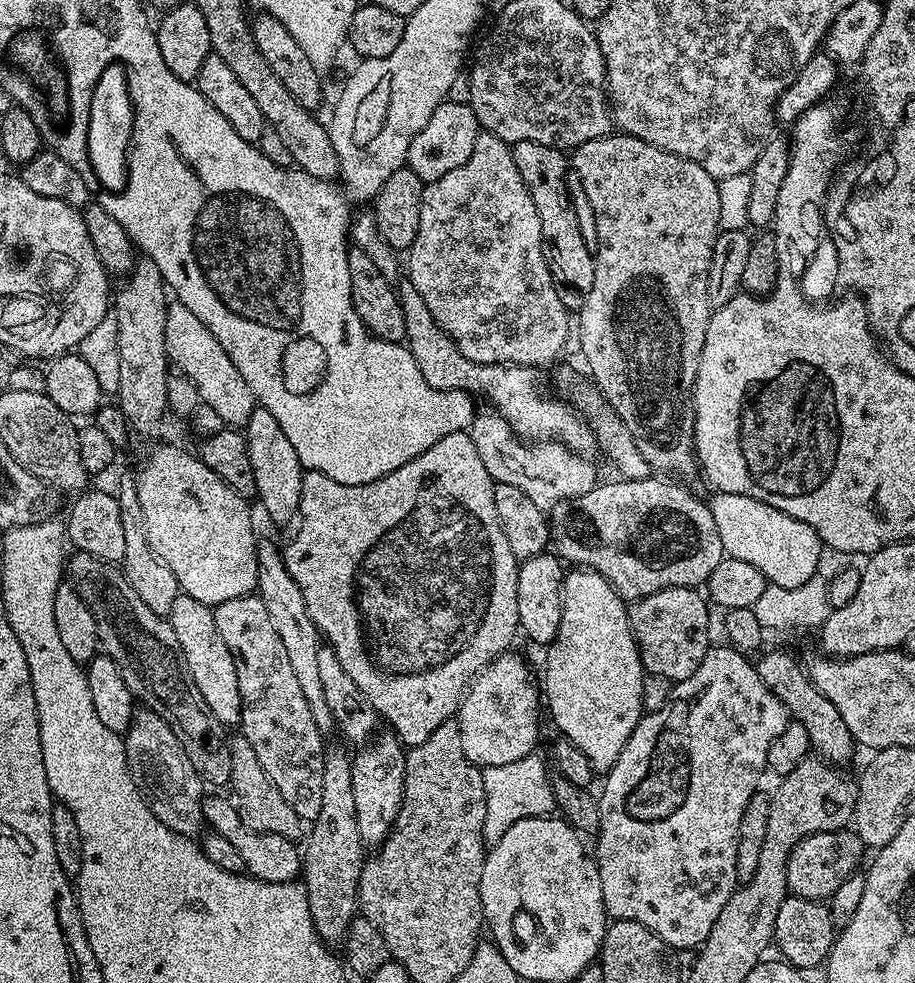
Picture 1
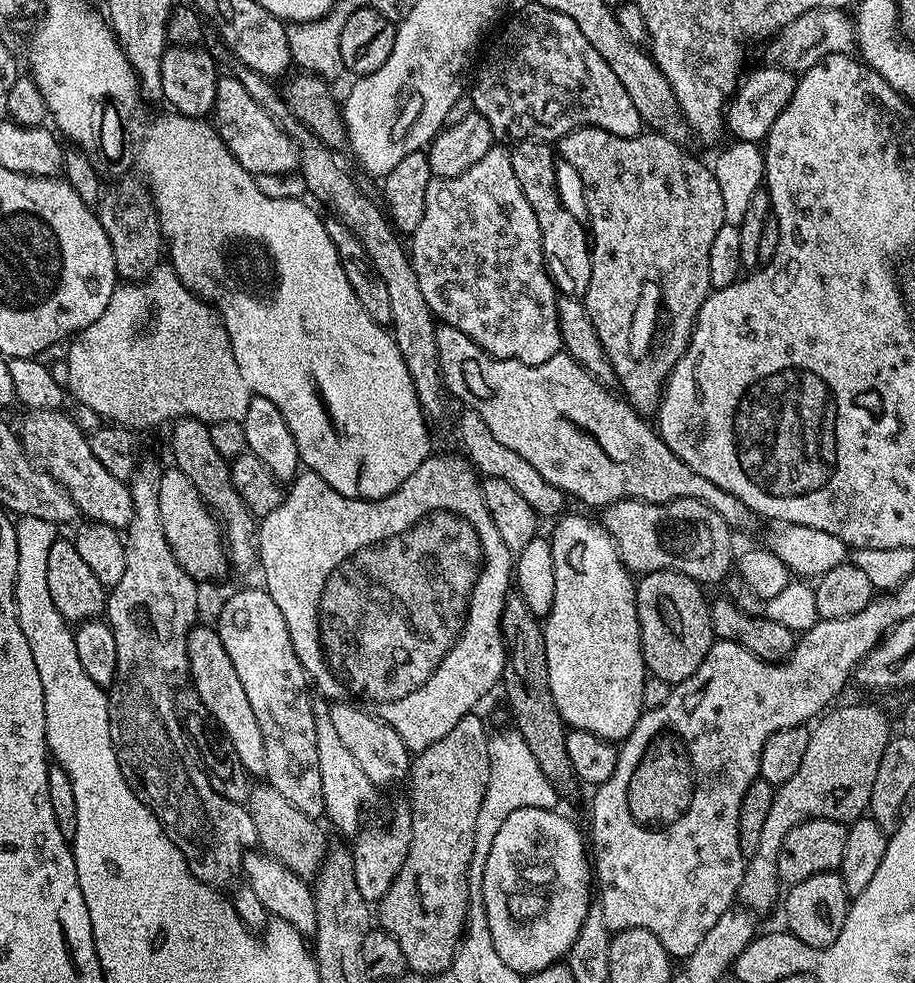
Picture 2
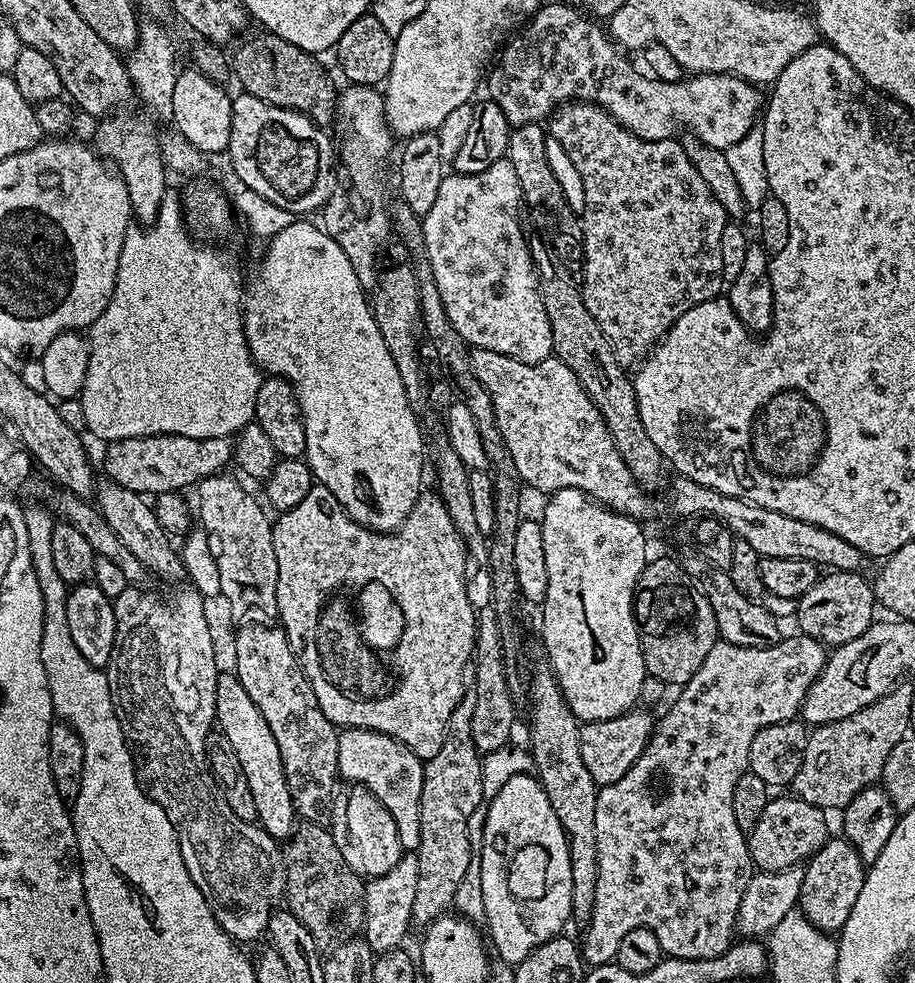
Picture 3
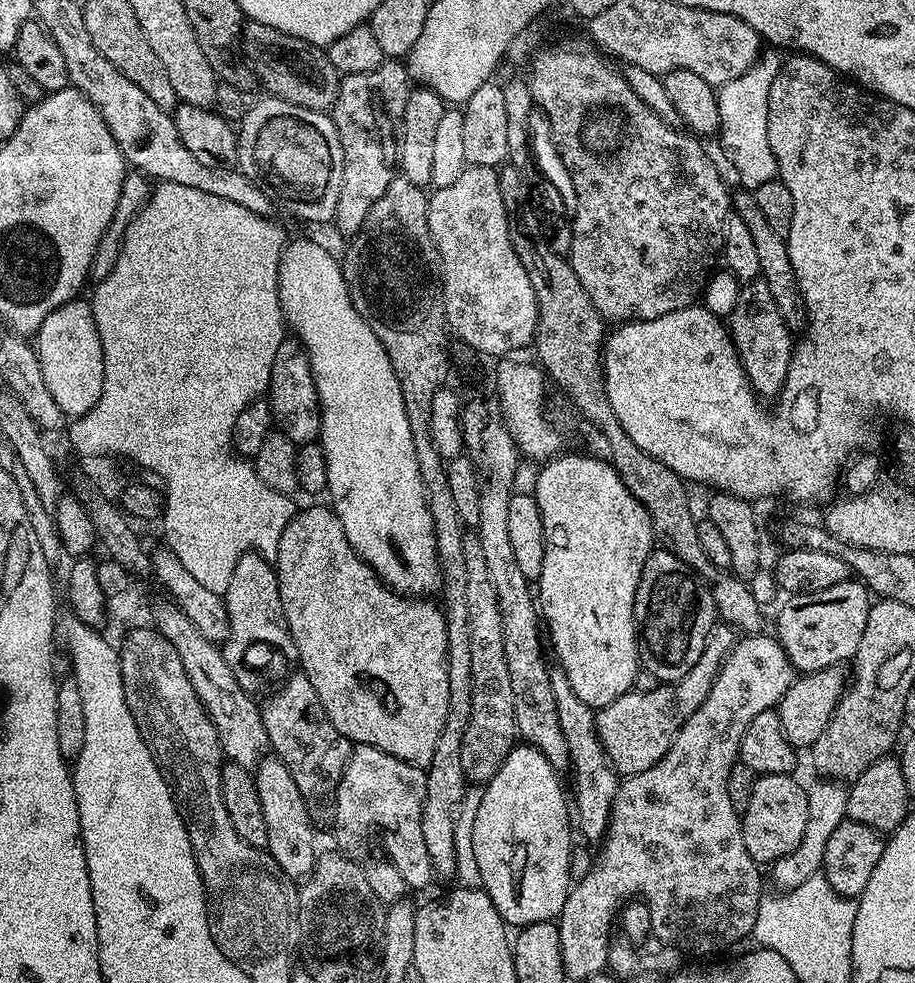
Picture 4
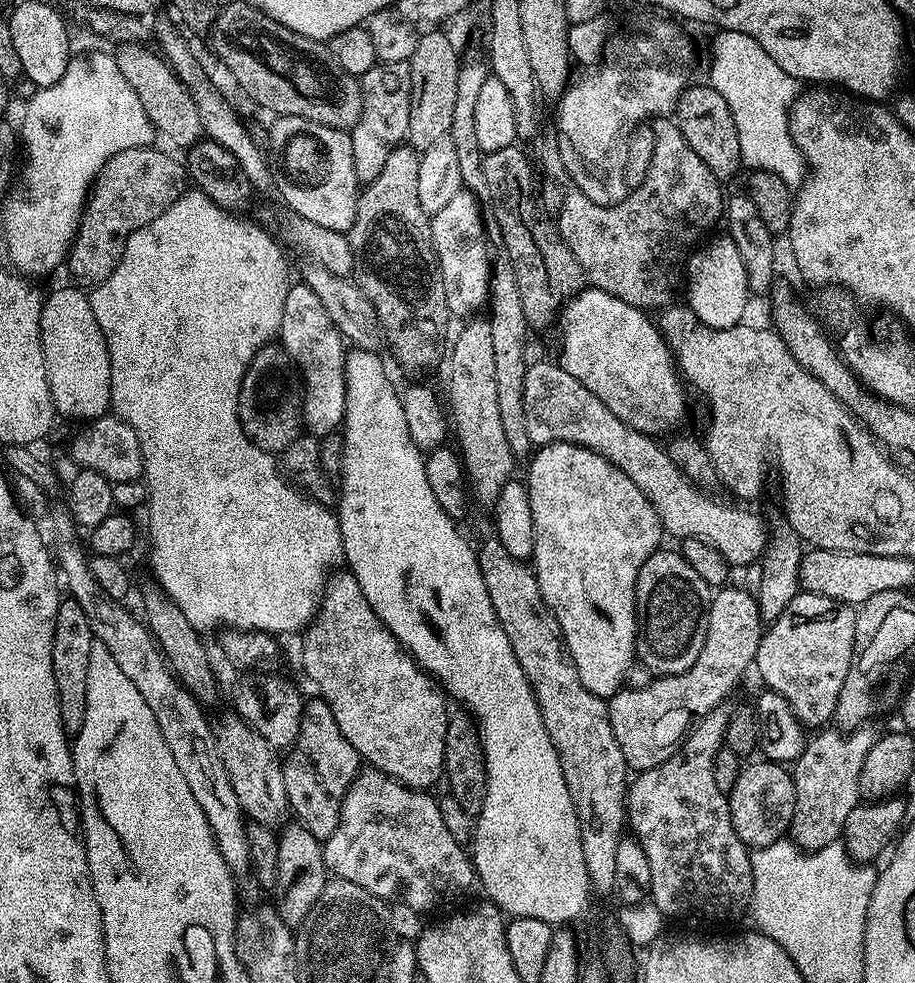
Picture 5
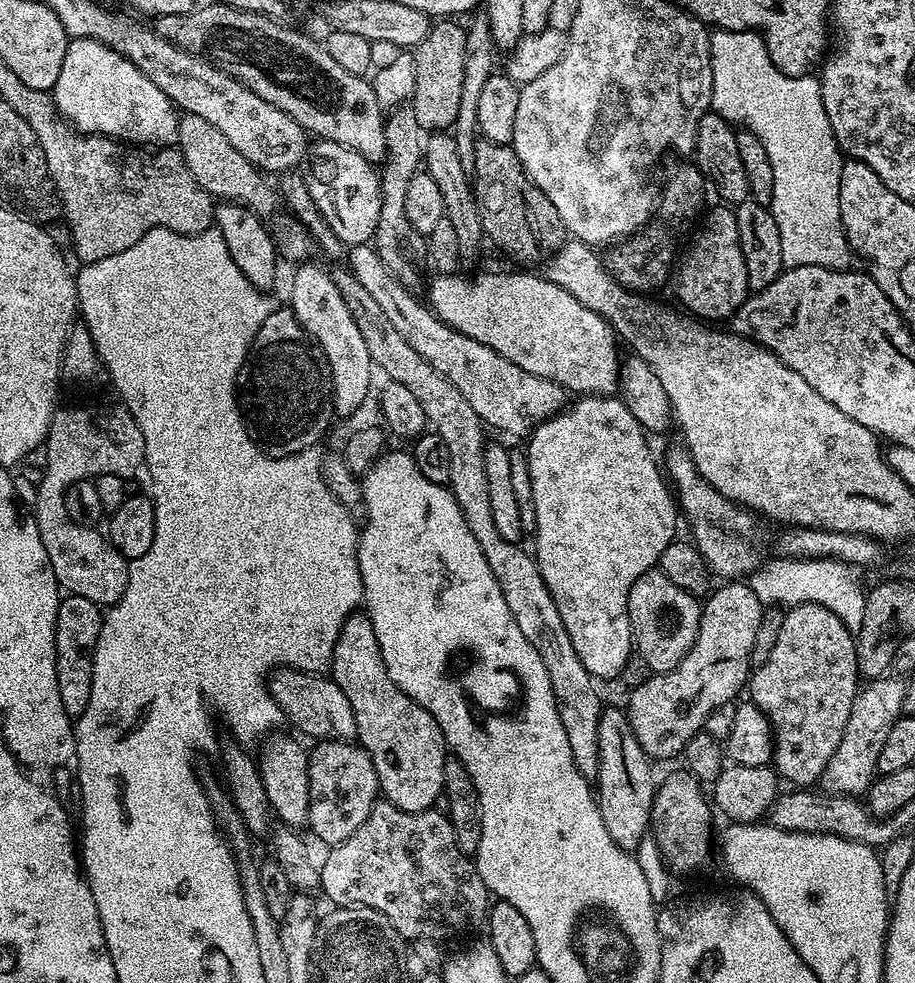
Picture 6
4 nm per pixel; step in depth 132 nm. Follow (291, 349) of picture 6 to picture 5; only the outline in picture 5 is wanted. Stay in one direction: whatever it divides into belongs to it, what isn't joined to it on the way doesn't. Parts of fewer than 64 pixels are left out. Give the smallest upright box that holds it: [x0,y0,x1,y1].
[240,343,302,454]

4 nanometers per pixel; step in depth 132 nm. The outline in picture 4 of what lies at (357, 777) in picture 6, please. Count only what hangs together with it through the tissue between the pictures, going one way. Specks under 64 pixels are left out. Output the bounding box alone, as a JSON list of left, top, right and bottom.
[260,670,353,830]

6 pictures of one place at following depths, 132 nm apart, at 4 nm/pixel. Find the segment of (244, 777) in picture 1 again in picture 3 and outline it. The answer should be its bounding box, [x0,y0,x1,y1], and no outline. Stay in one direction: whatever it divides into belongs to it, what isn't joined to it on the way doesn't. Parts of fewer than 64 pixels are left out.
[282,823,365,946]

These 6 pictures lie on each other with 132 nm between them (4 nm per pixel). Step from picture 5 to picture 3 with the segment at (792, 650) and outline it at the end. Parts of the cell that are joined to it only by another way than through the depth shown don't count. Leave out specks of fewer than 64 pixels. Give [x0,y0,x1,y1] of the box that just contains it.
[794,571,878,646]

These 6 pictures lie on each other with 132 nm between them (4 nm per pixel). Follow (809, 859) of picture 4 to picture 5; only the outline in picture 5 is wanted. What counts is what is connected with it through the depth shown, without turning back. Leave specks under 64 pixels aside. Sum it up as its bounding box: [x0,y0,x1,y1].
[790,726,878,852]

